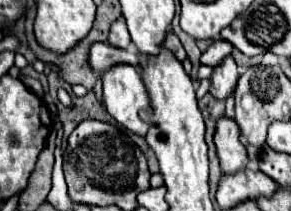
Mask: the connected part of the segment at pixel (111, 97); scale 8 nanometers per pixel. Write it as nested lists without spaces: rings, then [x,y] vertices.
[[[119,63],[101,75],[103,81],[103,105],[107,113],[123,127],[145,135],[147,123],[139,119],[141,109],[149,109],[147,93],[141,83],[137,67]]]

